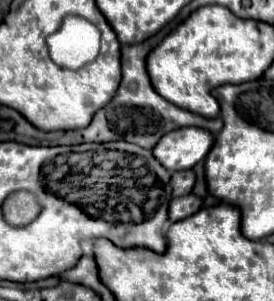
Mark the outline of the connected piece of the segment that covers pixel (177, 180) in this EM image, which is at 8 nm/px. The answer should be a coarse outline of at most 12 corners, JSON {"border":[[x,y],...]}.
{"border":[[194,170],[172,174],[174,196],[190,194]]}

